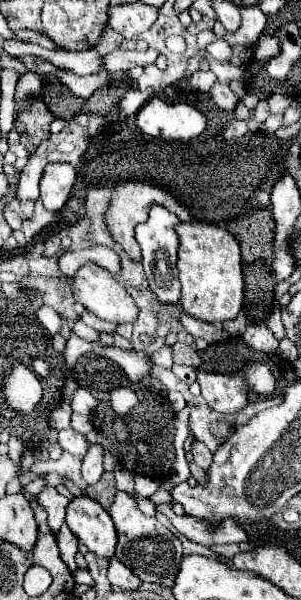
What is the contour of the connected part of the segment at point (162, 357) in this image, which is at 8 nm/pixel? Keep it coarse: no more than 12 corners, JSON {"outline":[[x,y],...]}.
{"outline":[[171,347],[153,353],[155,365],[163,369],[173,367]]}

